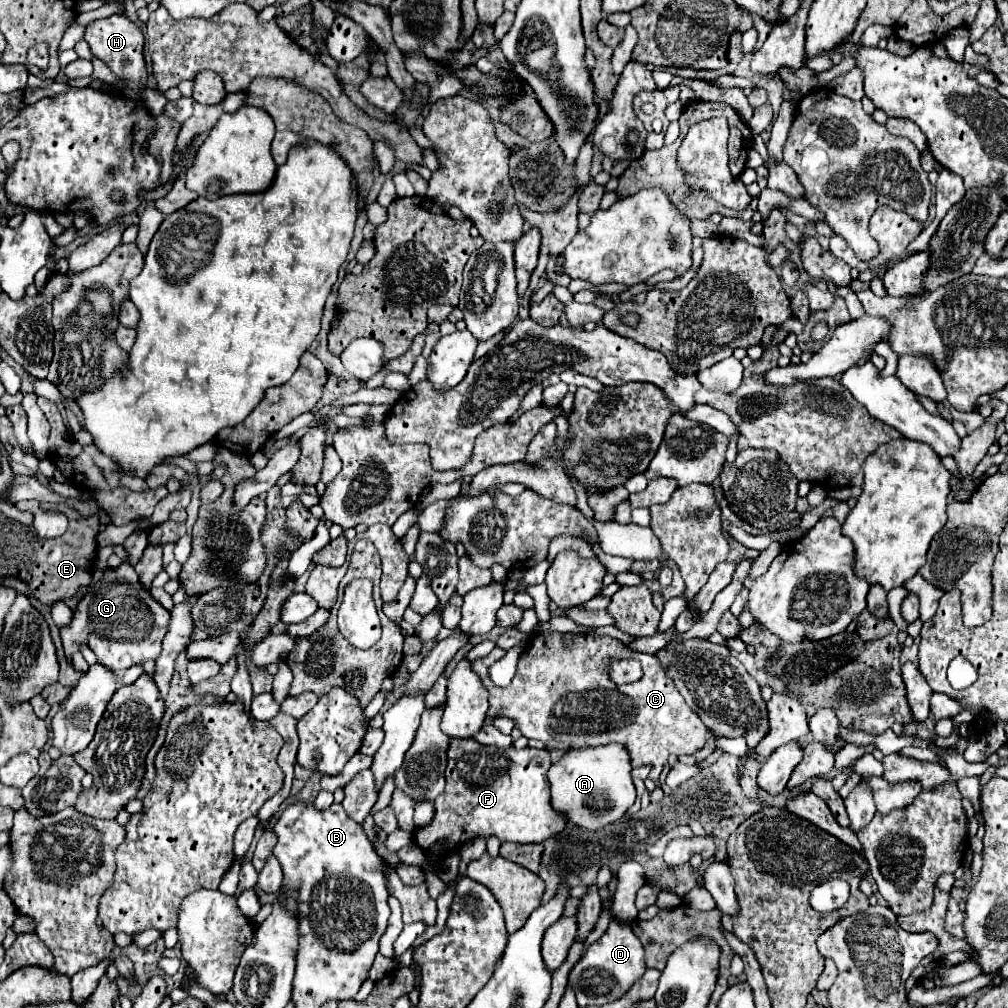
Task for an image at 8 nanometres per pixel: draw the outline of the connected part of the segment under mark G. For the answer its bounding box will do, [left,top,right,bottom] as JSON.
[61,563,171,675]

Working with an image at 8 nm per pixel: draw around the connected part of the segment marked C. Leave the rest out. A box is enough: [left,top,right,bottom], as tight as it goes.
[473,633,707,781]

